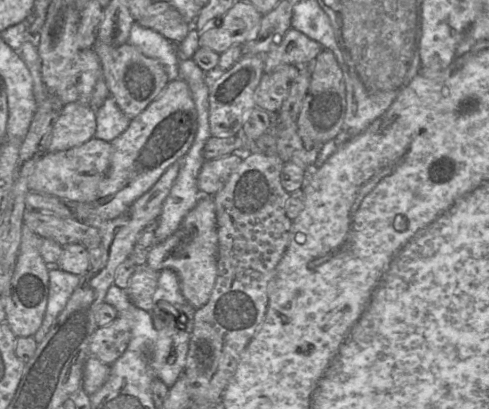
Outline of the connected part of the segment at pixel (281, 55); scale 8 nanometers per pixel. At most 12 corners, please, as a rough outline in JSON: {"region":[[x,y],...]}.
{"region":[[288,30],[263,62],[264,73],[281,64],[309,64],[323,47]]}

